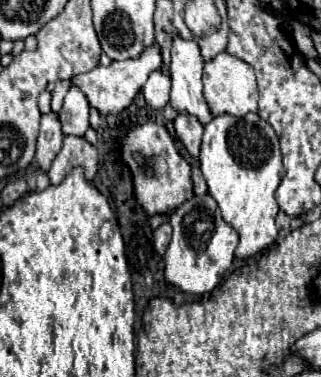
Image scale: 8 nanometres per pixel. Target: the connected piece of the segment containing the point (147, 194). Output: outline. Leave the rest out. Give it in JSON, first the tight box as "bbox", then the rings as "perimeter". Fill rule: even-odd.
{"bbox":[122,121,192,215],"perimeter":[[[148,121],[122,137],[122,161],[130,167],[134,179],[134,193],[136,201],[144,207],[148,215],[156,213],[172,213],[178,205],[190,199],[192,193],[192,177],[190,165],[180,157],[174,147],[172,137],[168,135],[164,125]],[[154,159],[164,159],[164,167],[152,165]]]}

